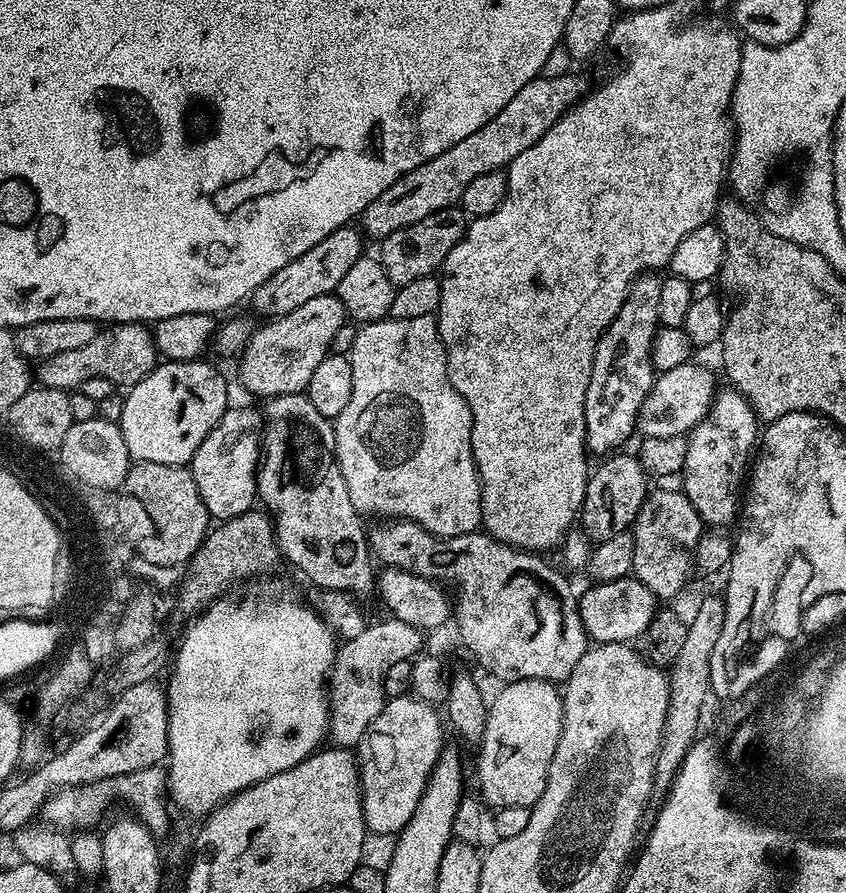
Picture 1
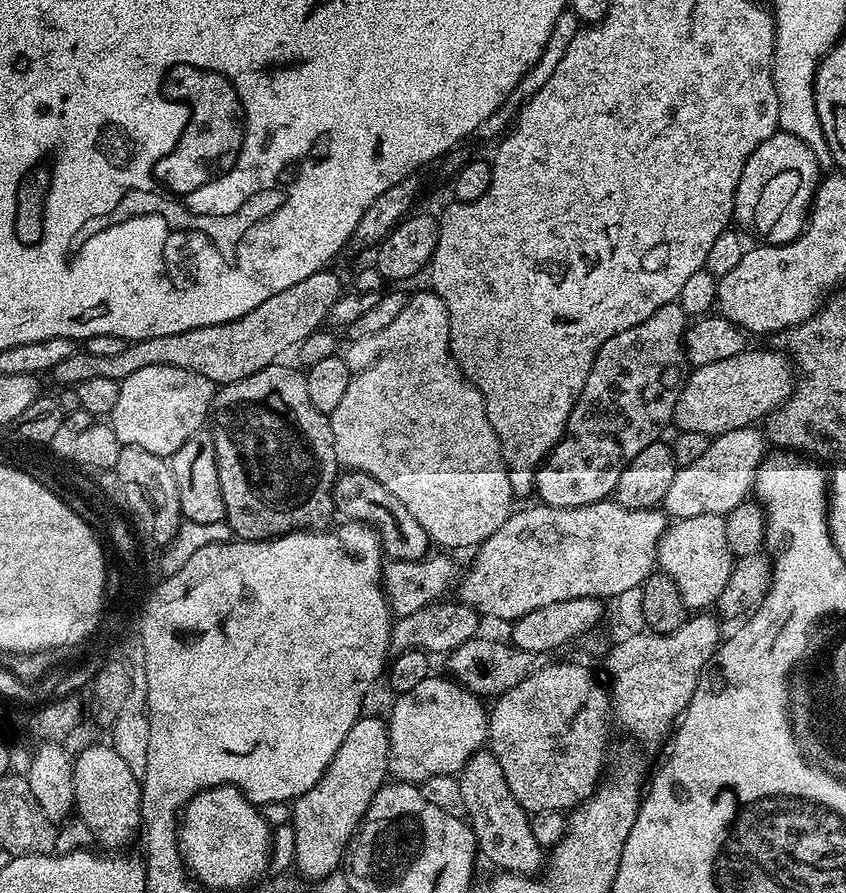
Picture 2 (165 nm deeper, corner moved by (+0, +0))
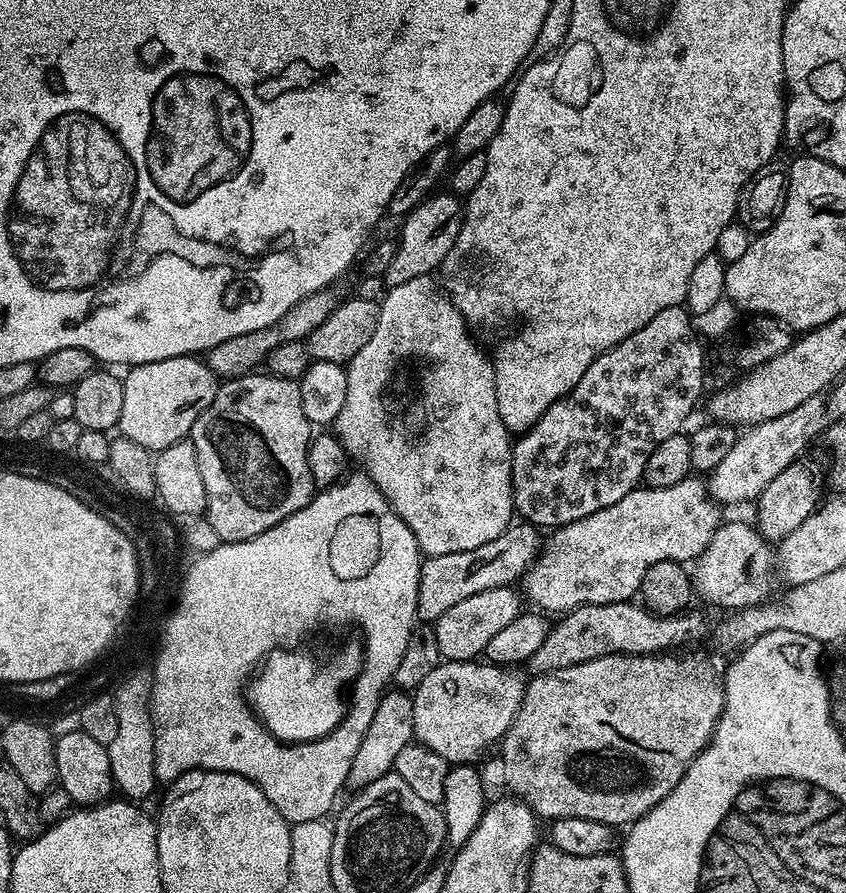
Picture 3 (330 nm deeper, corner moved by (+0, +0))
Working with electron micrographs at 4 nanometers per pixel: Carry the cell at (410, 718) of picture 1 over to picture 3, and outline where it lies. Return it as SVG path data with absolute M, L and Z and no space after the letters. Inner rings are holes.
M450 660L442 662L429 676L416 687L412 696L414 706L414 736L425 748L434 750L434 754L442 754L449 765L475 765L479 756L484 756L492 747L499 745L516 711L520 709L520 702L524 697L523 679L515 676L515 671L504 666L497 666L487 662L469 662L466 660Z

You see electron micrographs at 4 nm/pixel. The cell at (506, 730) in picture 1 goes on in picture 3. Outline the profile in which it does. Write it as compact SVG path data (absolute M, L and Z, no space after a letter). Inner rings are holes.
M649 654L646 656L603 656L594 658L590 662L582 662L578 666L566 666L562 670L541 672L533 675L524 685L524 697L520 702L520 709L512 719L502 741L504 748L504 780L513 797L519 798L532 807L537 817L544 818L594 818L594 822L606 822L613 826L631 826L641 820L644 815L682 778L692 760L712 738L718 718L724 709L724 685L719 671L712 669L708 660L699 660L696 656L670 656L672 654Z

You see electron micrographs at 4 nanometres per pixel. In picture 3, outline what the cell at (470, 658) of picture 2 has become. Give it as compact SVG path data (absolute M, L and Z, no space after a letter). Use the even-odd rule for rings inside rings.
M636 602L622 604L584 604L563 613L554 626L549 627L546 642L538 646L532 656L533 673L553 672L566 666L578 666L603 656L646 656L662 654L674 644L682 644L704 632L704 616L685 610L676 616L655 616Z

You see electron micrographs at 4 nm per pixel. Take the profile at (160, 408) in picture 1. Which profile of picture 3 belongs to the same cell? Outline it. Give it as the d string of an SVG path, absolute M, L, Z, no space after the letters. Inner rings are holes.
M195 355L137 364L129 372L132 373L123 377L122 416L118 432L130 438L130 442L146 446L153 454L185 439L191 433L198 414L202 414L202 410L206 410L216 397L218 377L203 359Z

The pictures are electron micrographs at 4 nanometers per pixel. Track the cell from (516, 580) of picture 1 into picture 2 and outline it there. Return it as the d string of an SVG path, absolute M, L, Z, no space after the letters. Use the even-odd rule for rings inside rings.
M344 470L332 484L332 507L341 512L345 521L356 520L359 524L368 524L380 535L380 547L388 560L423 560L429 555L430 541L426 530L414 522L410 510L378 482L378 478L370 478L365 472Z

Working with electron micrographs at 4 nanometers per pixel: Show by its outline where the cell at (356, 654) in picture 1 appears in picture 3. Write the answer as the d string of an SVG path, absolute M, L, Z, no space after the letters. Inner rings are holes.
M512 586L503 588L491 588L482 590L482 594L473 594L466 598L466 602L458 602L458 606L450 606L446 614L442 614L434 621L436 637L438 638L438 650L445 661L466 660L475 661L483 653L484 647L498 634L518 618L522 611L520 605L521 593Z

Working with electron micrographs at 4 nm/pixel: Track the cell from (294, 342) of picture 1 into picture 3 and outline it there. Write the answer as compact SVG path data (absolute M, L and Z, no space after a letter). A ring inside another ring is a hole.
M451 191L439 192L429 195L419 206L403 217L404 225L401 226L400 236L398 235L396 240L394 262L383 275L388 288L402 286L402 282L410 282L410 278L435 273L443 264L446 254L450 254L450 246L454 246L458 238L462 200Z

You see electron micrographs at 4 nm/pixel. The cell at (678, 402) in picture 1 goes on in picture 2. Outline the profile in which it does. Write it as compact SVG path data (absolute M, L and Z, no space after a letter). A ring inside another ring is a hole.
M756 348L751 352L751 350L745 350L734 354L734 358L726 358L722 362L710 362L710 366L702 366L701 368L692 368L691 371L687 373L684 382L684 391L681 392L678 402L676 403L676 414L674 417L674 424L677 429L681 432L697 432L698 434L706 434L709 438L715 438L722 435L724 432L738 430L739 428L747 428L749 426L755 425L760 420L763 421L769 413L774 411L774 409L779 408L785 400L788 399L792 394L792 389L794 387L794 365L787 355L783 351L775 350L776 352L763 352L762 349Z

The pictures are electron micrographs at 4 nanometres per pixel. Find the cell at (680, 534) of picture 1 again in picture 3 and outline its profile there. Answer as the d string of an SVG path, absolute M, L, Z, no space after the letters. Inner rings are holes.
M721 523L716 533L710 538L700 555L696 557L690 568L692 590L708 604L717 604L724 610L746 608L757 603L756 584L752 576L760 576L768 564L769 545L764 538L748 524Z

